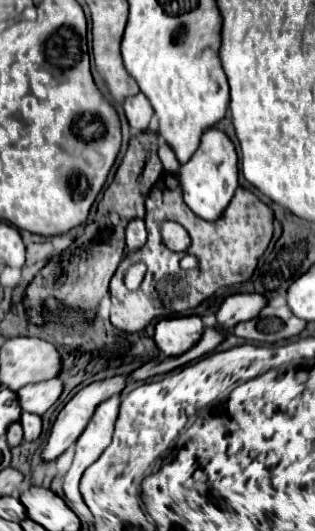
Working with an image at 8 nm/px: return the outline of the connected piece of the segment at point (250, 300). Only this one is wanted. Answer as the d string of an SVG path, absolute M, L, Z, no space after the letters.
M256 292L250 294L232 294L224 300L222 308L216 314L216 326L220 330L230 330L238 322L252 320L254 316L260 314L260 310L268 304L268 298Z

